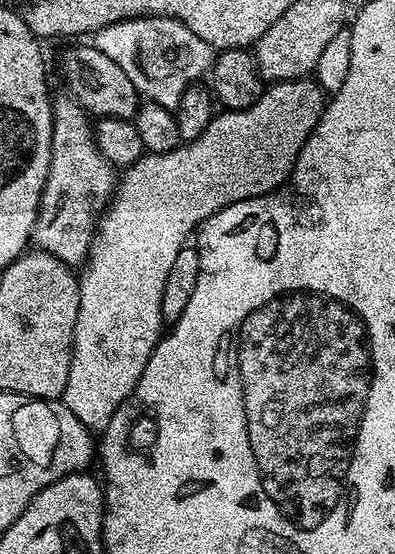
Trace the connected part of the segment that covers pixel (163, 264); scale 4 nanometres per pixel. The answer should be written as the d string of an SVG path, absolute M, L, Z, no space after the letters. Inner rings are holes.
M304 78L298 80L287 80L279 83L272 83L245 110L220 111L215 114L209 126L207 126L200 137L195 140L188 140L180 143L179 147L171 149L165 153L145 154L141 159L136 160L134 164L126 165L127 172L118 177L117 187L107 205L103 209L95 229L95 235L91 237L91 246L87 249L86 264L79 276L79 305L77 306L77 324L73 330L73 346L71 347L71 361L69 362L69 382L65 382L65 390L61 397L61 403L66 406L77 418L92 430L102 430L109 426L113 414L129 398L129 394L137 386L141 374L145 370L145 362L153 354L153 350L159 345L161 337L165 332L165 321L161 314L161 290L165 290L165 277L173 267L173 261L177 258L179 251L188 243L187 235L194 233L203 219L208 219L210 215L217 214L217 210L225 210L233 202L241 202L245 198L254 196L263 196L266 192L273 192L276 188L283 187L290 176L309 134L317 126L325 107L325 93L314 79Z

